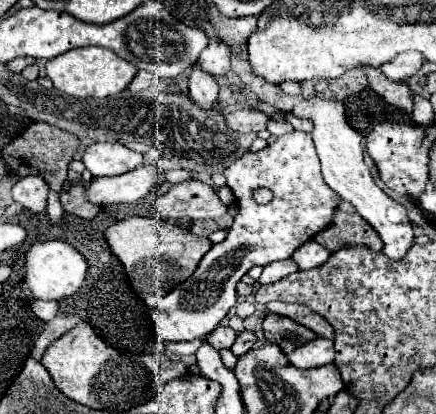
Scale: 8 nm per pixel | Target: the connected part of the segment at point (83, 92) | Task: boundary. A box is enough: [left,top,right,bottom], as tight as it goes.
[47,46,137,98]

